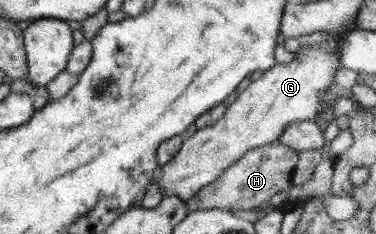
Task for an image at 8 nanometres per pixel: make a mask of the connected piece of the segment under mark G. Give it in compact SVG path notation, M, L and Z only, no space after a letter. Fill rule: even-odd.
M355 17L343 31L329 33L334 37L330 43L304 46L295 52L295 60L291 63L276 63L263 74L254 76L249 86L238 93L235 101L226 107L219 120L197 129L183 142L169 163L160 166L155 179L164 190L163 194L173 194L181 200L189 200L204 186L217 181L219 175L237 163L237 160L241 160L245 152L277 142L284 128L292 122L313 120L319 112L323 112L334 99L329 86L333 84L337 69L342 67L340 46L347 34L359 30L357 21Z

